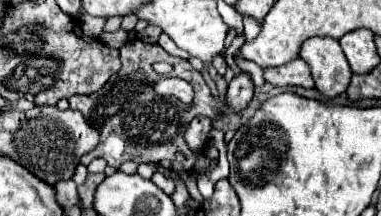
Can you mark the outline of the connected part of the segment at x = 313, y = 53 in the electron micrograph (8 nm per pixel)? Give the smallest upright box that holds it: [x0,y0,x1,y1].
[299,39,351,97]

